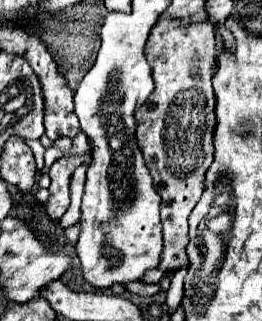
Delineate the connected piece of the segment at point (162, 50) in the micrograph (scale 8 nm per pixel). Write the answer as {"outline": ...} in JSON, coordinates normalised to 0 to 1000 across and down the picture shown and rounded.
{"outline":[[[611,59],[565,115],[557,171],[595,271],[519,346],[519,439],[588,558],[588,583],[618,614],[626,782],[603,838],[664,850],[718,826],[718,670],[779,601],[779,539],[794,539],[817,502],[809,408],[824,396],[824,302],[809,240],[840,159],[802,72],[695,78],[664,59]]]}

